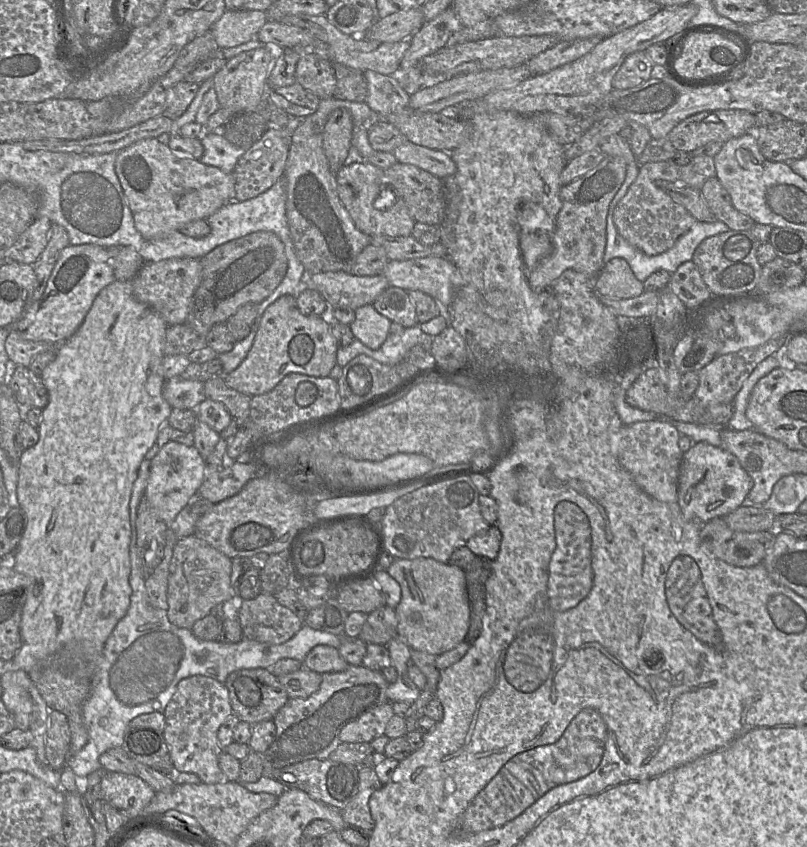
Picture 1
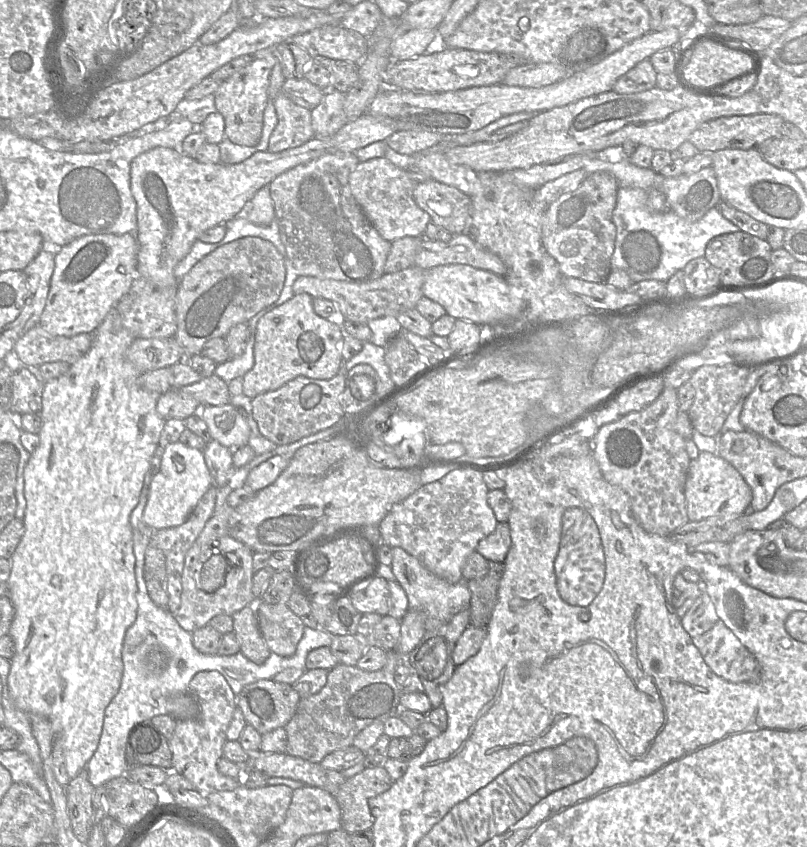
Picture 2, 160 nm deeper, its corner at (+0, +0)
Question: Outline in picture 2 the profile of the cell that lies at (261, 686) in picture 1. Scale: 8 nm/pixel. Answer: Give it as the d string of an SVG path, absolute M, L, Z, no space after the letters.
M261 679L243 687L236 695L236 705L247 724L261 735L284 728L293 717L301 697L289 684Z

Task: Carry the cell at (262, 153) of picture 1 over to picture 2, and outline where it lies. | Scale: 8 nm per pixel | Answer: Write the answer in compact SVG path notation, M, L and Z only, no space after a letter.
M283 92L274 99L277 125L268 144L268 152L279 153L299 147L315 137L311 110L294 103Z

